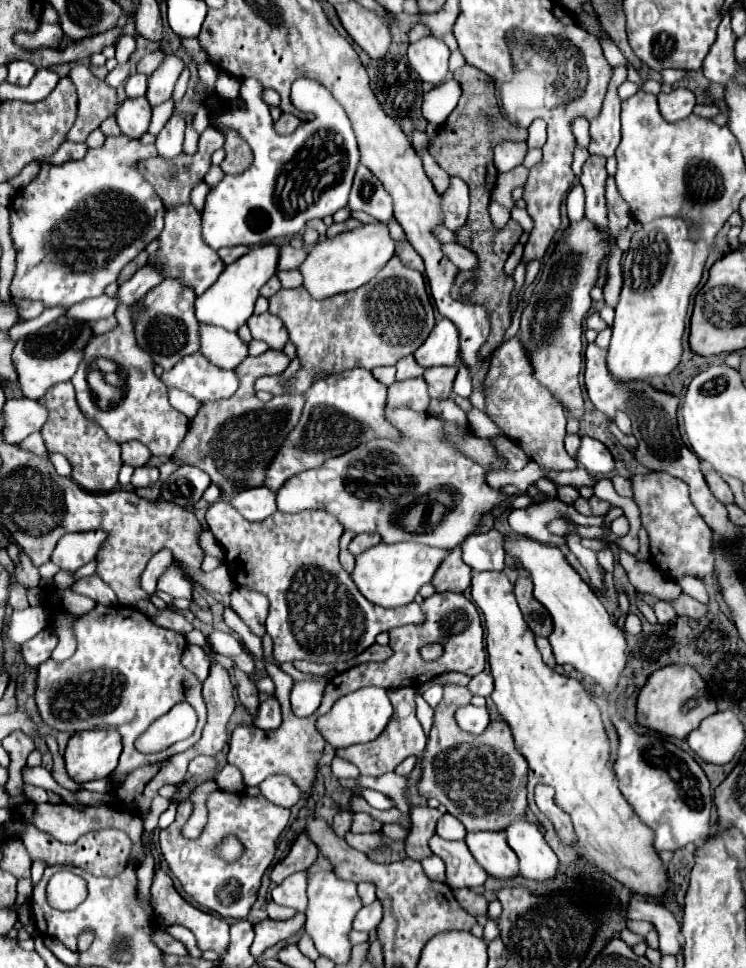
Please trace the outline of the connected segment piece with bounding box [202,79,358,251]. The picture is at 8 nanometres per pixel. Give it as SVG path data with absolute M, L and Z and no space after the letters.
M244 79L240 97L246 101L244 111L226 111L220 119L210 119L210 125L236 131L254 153L250 171L238 177L226 175L210 189L202 211L202 239L214 251L236 245L264 245L280 237L294 237L310 219L334 215L346 207L352 177L358 167L358 145L352 125L340 107L322 89L322 107L312 121L300 123L294 135L282 137L272 127L268 105L260 99L262 85L256 79Z

